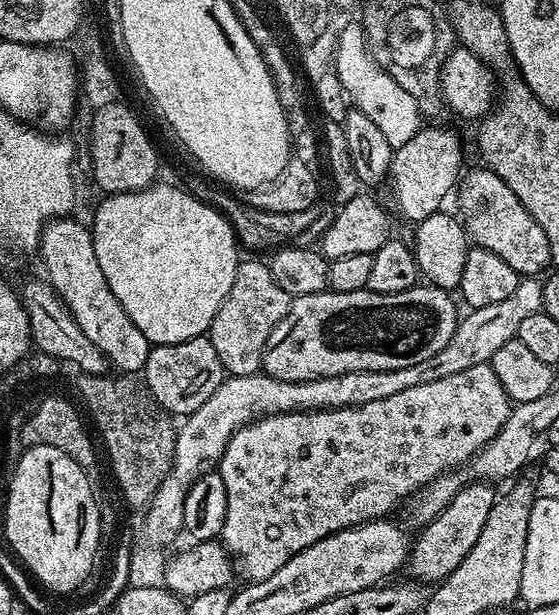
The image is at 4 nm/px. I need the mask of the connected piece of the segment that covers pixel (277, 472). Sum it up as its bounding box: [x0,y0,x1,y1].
[216,363,512,583]

